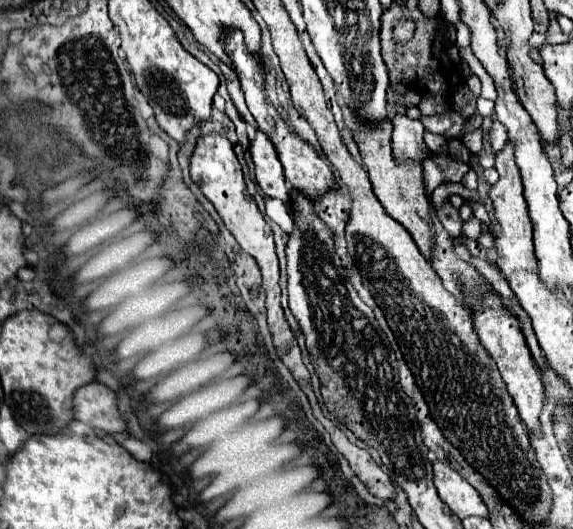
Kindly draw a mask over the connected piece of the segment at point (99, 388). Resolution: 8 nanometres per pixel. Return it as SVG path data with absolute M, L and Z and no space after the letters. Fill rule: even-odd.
M99 382L77 390L75 420L81 420L107 434L127 432L127 420L117 408L117 394Z

